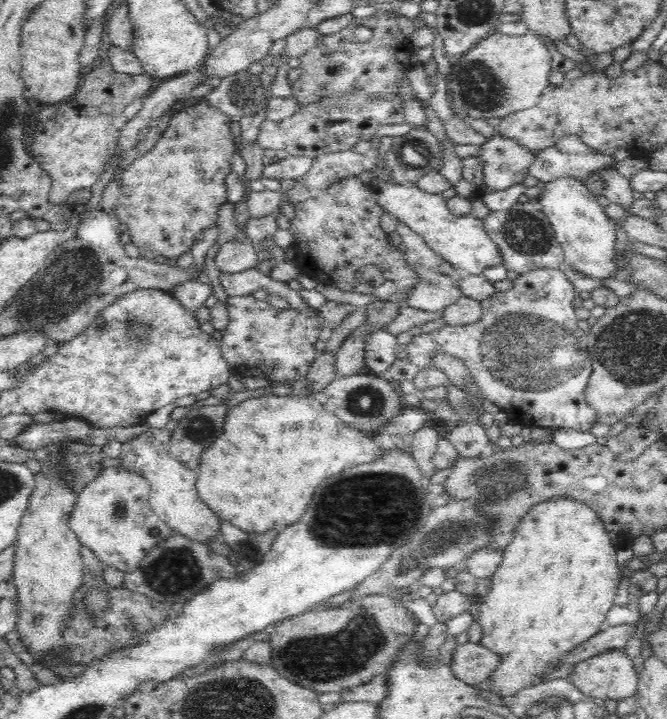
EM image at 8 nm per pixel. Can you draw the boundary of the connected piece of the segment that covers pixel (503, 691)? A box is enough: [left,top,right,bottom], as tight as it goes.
[478,498,621,698]

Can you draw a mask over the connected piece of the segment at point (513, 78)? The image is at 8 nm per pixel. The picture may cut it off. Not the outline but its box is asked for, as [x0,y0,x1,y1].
[446,32,550,120]

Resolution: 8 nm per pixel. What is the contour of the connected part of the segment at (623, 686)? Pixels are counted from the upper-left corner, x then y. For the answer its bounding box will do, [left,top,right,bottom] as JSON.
[568,649,639,701]

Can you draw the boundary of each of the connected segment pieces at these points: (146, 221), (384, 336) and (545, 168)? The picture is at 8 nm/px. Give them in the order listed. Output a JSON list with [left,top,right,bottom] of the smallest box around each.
[[116,95,238,260],[366,330,402,374],[528,134,615,183]]

